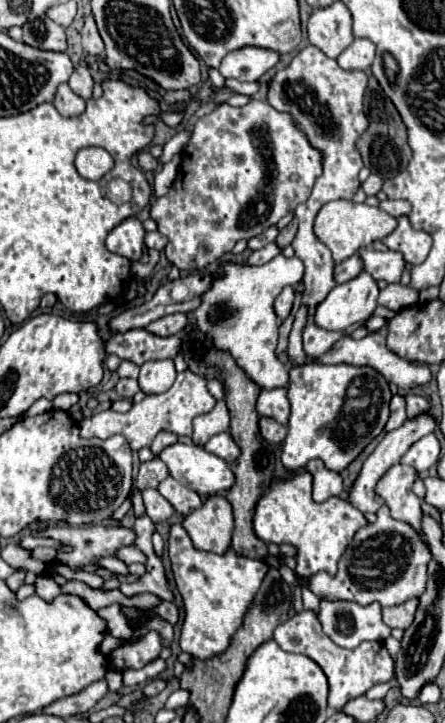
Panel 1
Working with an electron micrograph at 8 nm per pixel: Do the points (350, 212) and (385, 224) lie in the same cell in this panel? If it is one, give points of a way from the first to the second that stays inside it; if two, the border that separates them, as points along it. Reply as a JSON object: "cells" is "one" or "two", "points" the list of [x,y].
{"cells":"one","points":[[369,228]]}

